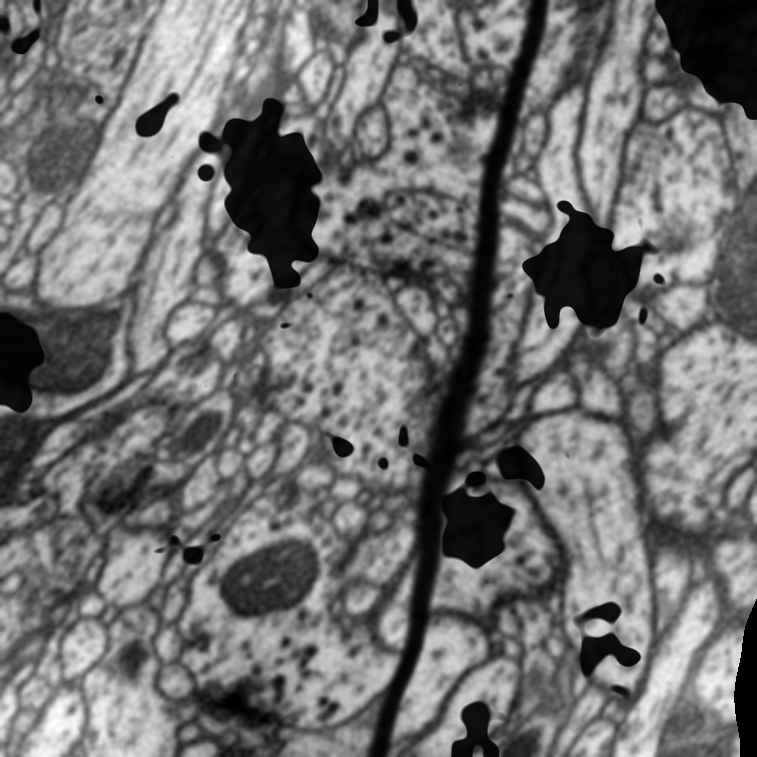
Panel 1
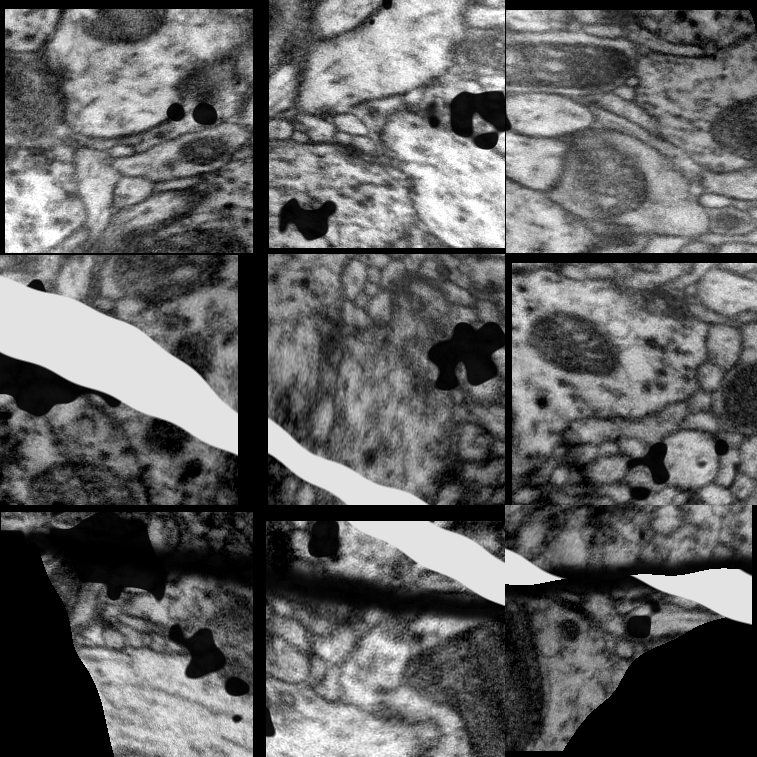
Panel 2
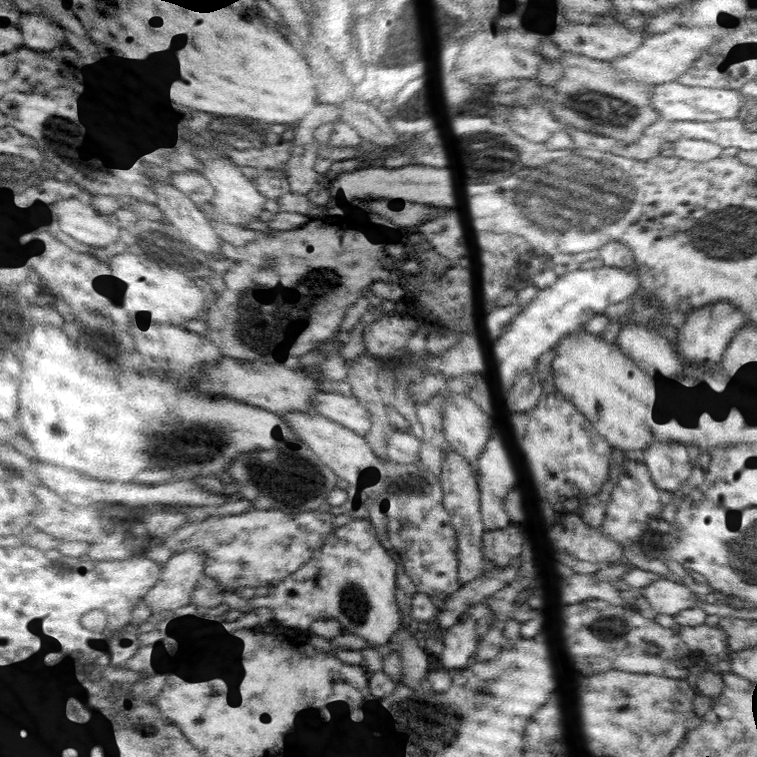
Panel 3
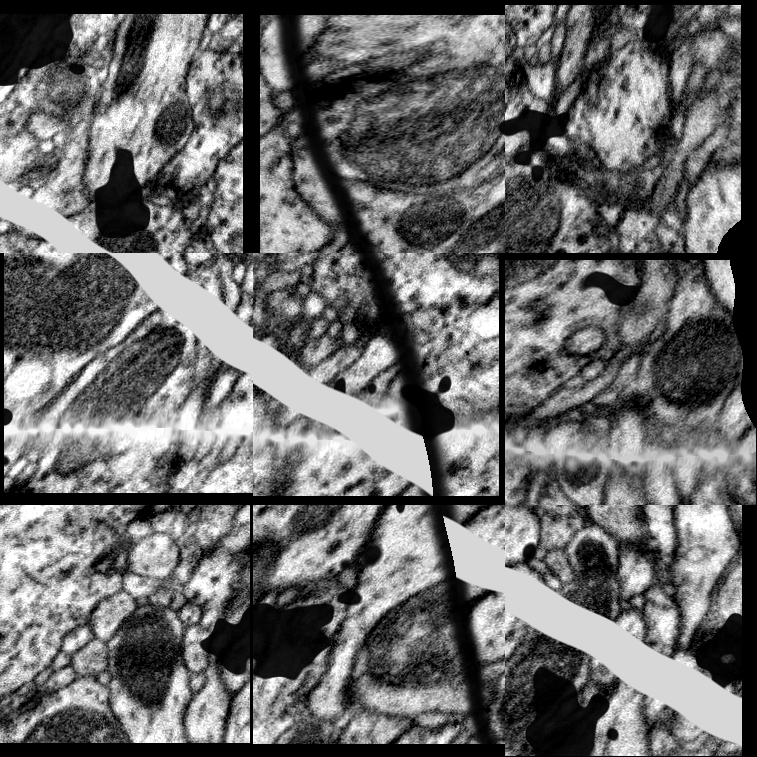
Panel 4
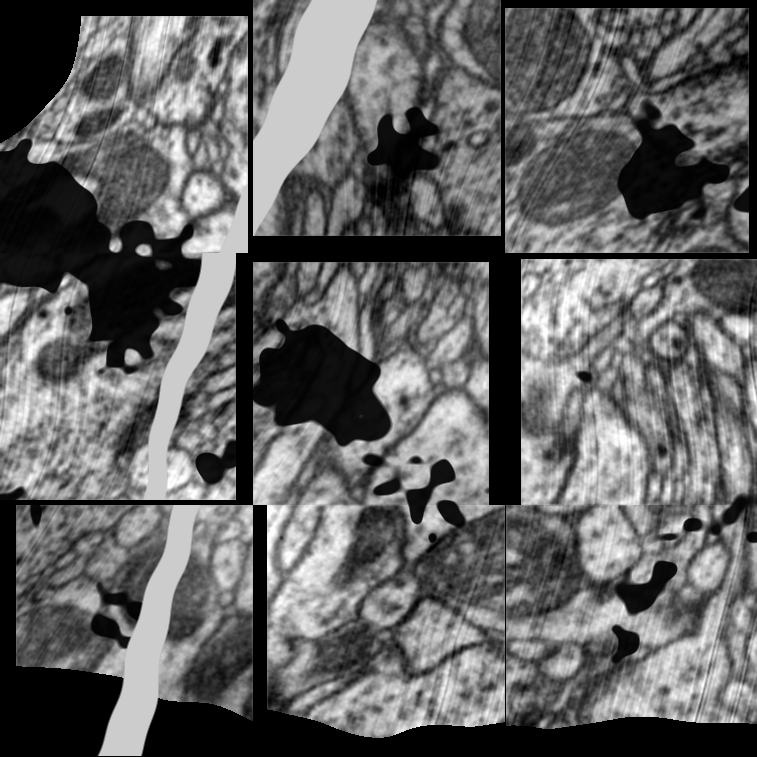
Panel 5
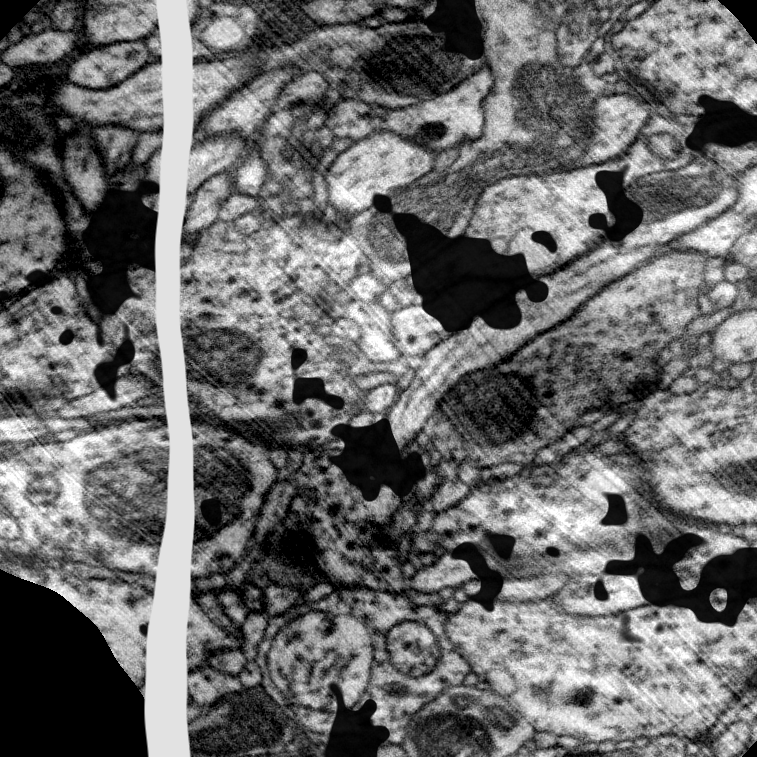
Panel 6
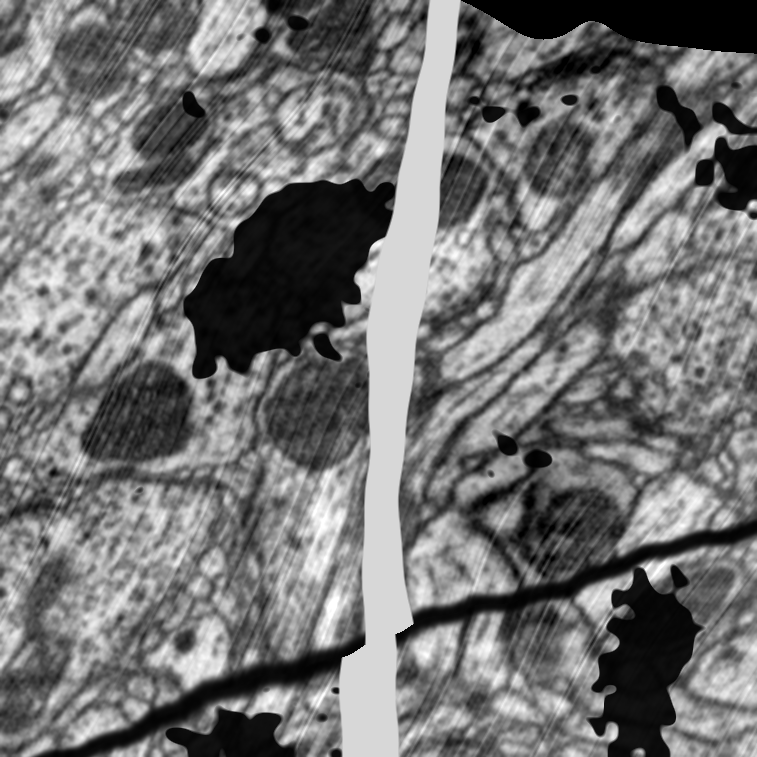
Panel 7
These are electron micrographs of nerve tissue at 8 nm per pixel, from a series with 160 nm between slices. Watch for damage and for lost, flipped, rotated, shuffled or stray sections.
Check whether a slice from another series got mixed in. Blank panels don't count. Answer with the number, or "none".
3

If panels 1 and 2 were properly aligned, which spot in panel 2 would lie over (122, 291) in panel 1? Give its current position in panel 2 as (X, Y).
(414, 683)

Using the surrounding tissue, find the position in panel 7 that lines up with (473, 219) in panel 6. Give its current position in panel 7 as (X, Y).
(515, 558)

